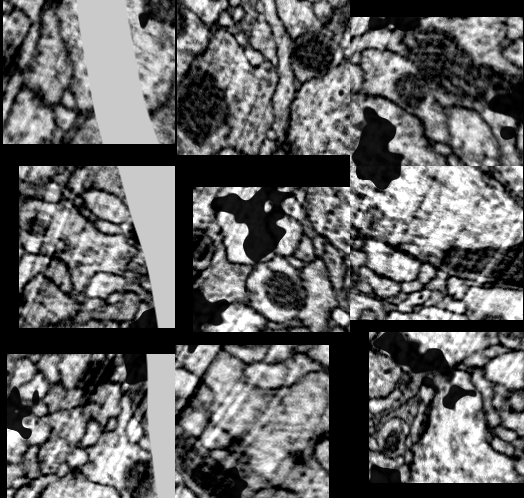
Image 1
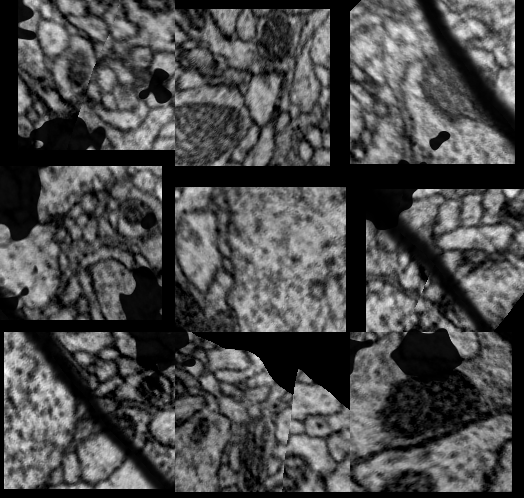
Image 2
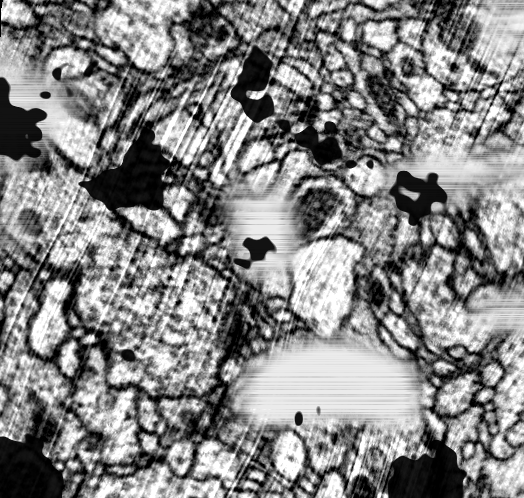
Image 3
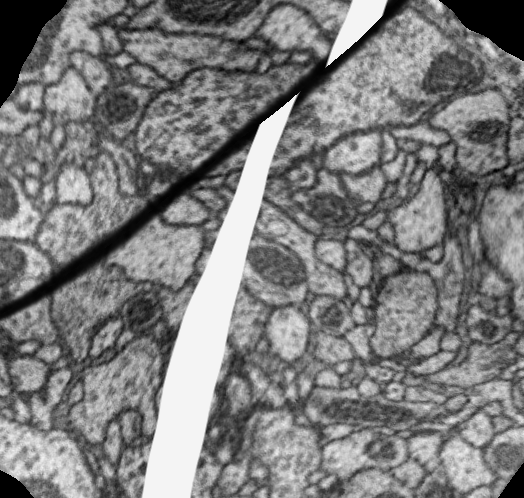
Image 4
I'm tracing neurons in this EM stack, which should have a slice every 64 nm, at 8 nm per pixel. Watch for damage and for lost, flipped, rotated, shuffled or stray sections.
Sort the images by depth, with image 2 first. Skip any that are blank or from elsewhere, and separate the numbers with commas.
2, 1, 4, 3

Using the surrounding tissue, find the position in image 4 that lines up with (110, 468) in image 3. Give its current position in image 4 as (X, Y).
(122, 19)

